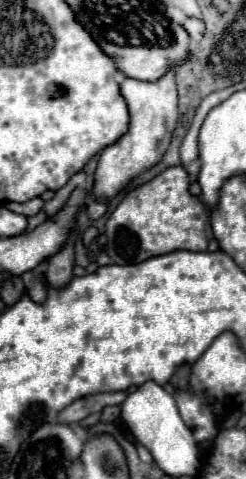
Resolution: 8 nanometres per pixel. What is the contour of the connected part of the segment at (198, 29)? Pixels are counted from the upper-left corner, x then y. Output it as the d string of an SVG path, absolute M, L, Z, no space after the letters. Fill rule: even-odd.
M188 17L188 19L184 21L184 25L182 25L182 27L188 31L188 35L192 37L192 41L200 41L200 39L204 37L204 25L202 25L202 21L200 21L200 19Z

